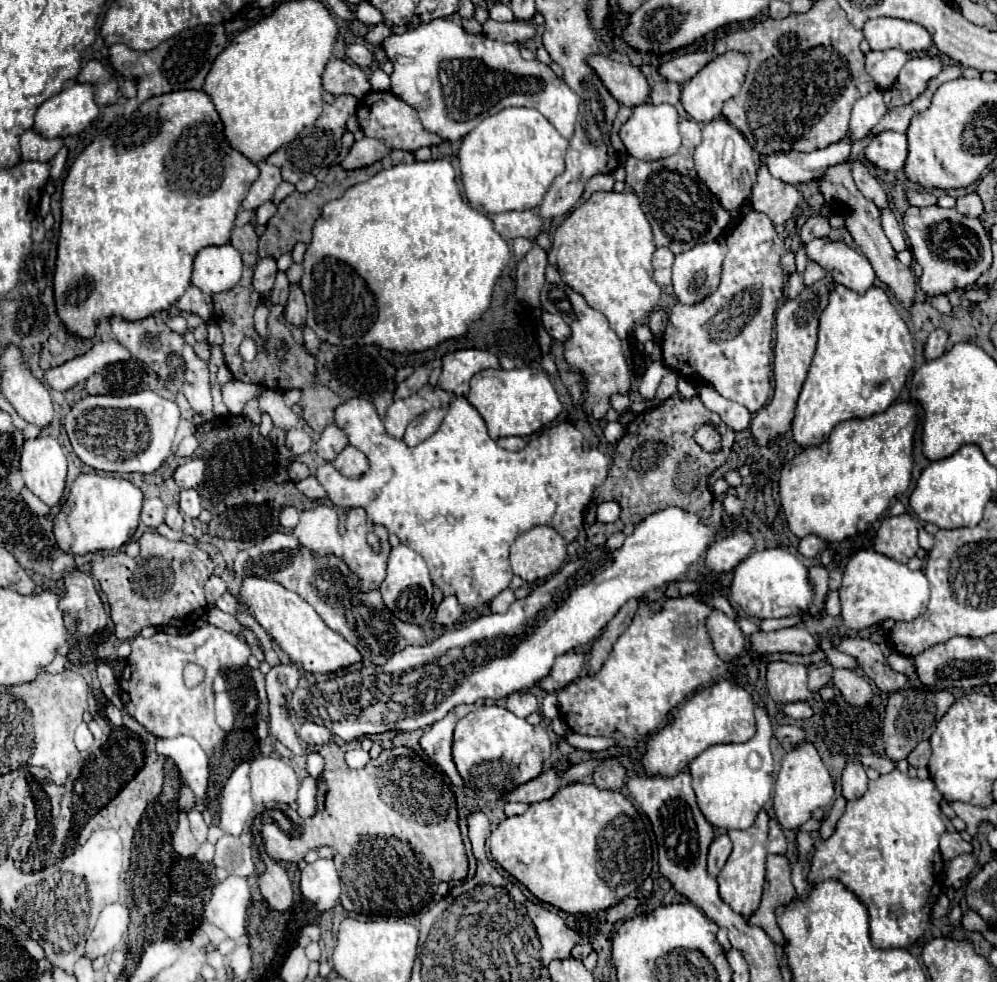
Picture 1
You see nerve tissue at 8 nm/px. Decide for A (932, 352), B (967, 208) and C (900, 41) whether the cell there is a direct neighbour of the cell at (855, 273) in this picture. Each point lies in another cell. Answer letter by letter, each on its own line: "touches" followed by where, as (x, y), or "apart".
A: apart
B: apart
C: apart

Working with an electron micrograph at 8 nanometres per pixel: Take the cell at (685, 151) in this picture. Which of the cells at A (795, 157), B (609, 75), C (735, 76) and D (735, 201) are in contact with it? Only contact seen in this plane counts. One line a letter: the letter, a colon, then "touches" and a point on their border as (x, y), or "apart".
A: apart
B: apart
C: touches (694, 120)
D: touches (701, 179)

